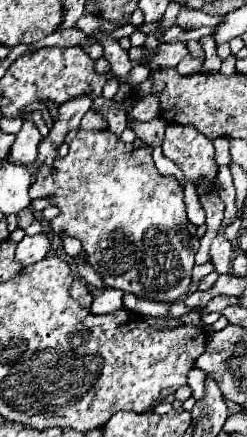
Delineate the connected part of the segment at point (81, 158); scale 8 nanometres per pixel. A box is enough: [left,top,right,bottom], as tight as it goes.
[30,130,200,302]

